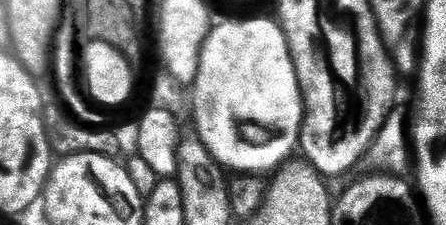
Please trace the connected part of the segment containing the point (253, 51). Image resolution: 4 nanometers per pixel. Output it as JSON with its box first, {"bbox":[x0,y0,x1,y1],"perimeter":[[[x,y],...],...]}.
{"bbox":[195,20,304,175],"perimeter":[[[276,20],[214,24],[201,49],[195,85],[201,88],[197,93],[196,134],[219,166],[235,169],[238,174],[265,175],[280,169],[294,156],[304,123],[304,99],[288,39]]]}

